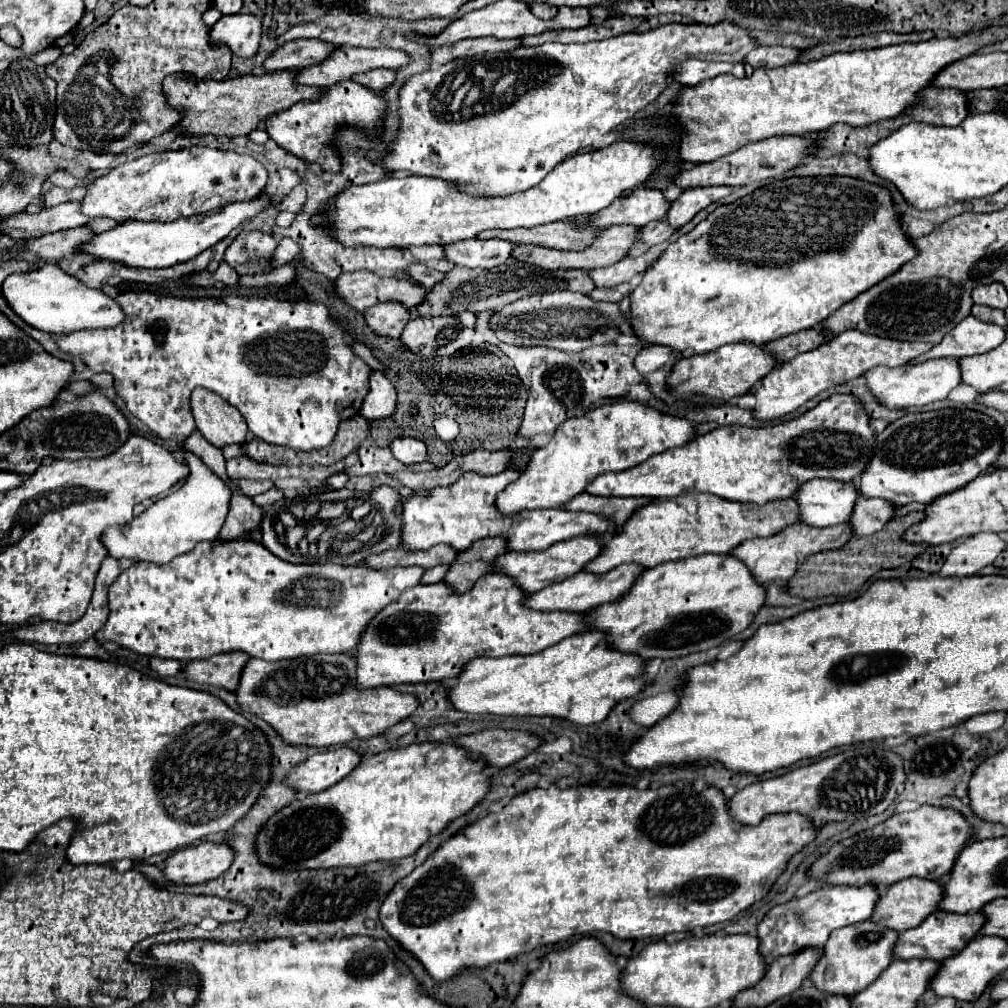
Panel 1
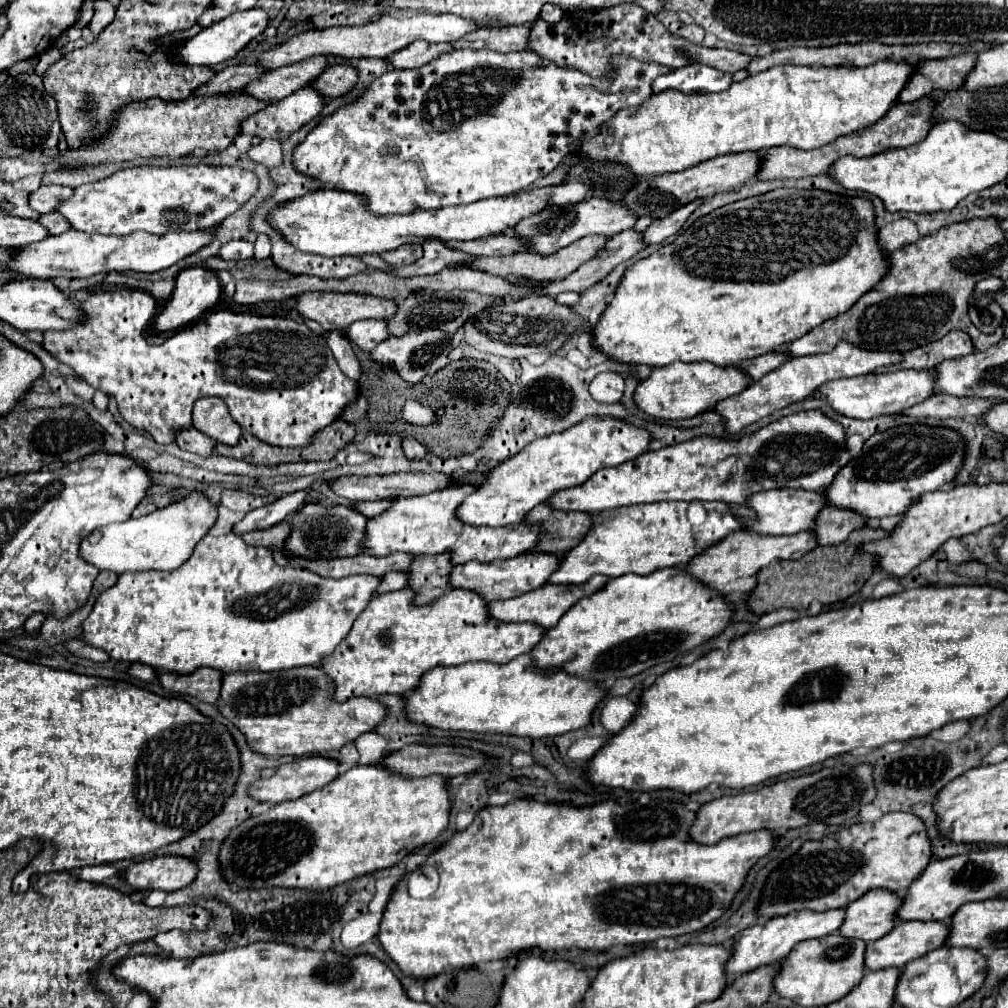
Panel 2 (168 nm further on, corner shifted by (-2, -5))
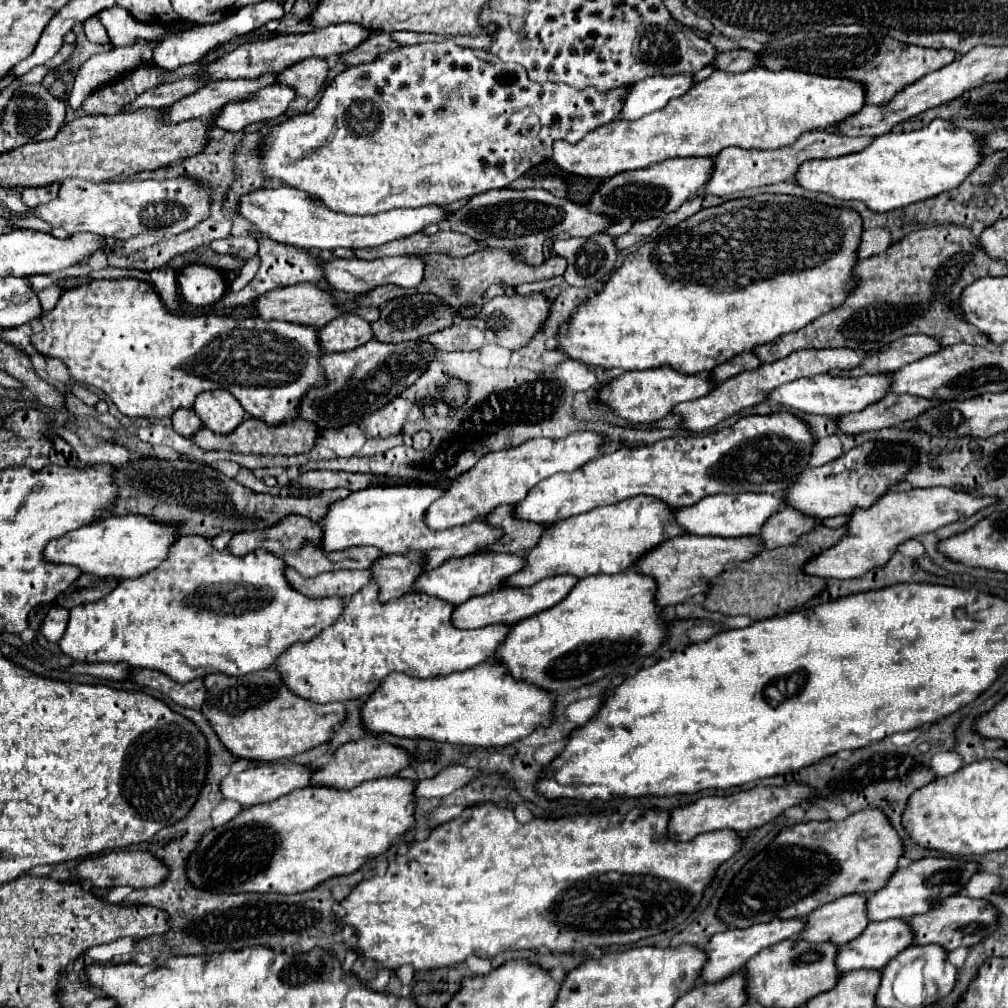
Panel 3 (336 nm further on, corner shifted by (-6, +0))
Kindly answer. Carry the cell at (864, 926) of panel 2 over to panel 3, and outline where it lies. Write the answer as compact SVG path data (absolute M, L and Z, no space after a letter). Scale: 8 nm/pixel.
M846 895L808 913L798 939L844 945L858 937L866 925L866 899L860 895Z

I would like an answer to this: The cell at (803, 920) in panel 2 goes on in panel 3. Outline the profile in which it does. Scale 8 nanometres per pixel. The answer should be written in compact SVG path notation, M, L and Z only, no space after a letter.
M774 919L770 923L758 923L758 925L750 925L746 929L728 929L724 933L716 933L710 937L710 941L702 947L702 951L706 953L706 965L702 967L700 979L704 983L714 983L720 979L730 977L732 973L740 971L748 959L752 959L756 953L760 953L762 949L776 945L784 939L792 939L794 935L798 935L802 931L802 919Z

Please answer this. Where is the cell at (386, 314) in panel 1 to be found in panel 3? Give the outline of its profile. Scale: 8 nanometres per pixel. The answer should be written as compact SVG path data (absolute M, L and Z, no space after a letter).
M344 313L334 321L326 323L320 331L320 349L330 351L350 351L360 345L366 345L374 333L368 321L354 313Z

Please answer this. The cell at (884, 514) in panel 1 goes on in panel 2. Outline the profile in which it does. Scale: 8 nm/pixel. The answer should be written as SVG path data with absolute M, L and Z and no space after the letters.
M830 506L818 514L818 524L814 532L818 536L820 546L830 546L830 544L846 542L850 532L864 528L864 526L866 526L866 516L854 510Z

